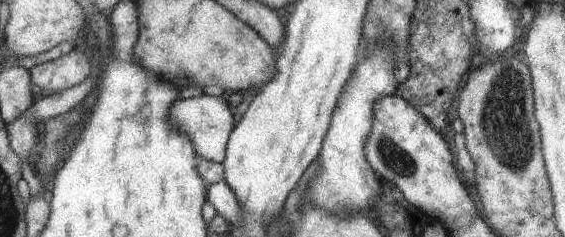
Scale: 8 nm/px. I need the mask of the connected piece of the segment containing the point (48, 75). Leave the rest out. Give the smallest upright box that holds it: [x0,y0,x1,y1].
[28,47,93,99]

